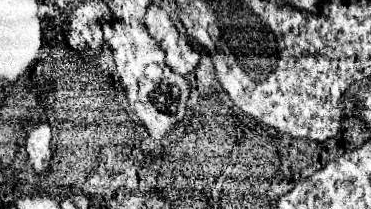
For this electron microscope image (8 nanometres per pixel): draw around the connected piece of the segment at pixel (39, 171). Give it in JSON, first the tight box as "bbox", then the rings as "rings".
{"bbox":[26,123,52,177],"rings":[[[40,123],[26,141],[26,151],[28,151],[28,161],[34,167],[34,173],[38,177],[44,177],[48,167],[50,167],[50,159],[52,159],[52,149],[50,149],[50,139],[52,139],[52,131],[48,123]]]}

